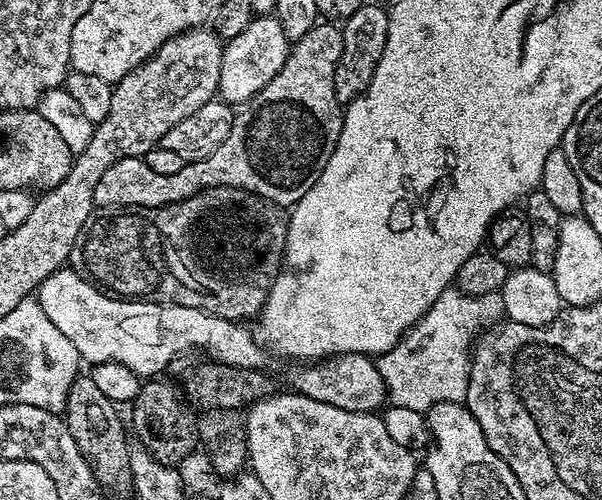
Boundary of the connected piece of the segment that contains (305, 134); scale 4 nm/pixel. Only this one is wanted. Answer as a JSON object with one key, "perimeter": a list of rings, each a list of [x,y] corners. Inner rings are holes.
{"perimeter":[[[318,22],[307,34],[290,47],[287,62],[283,62],[283,70],[259,90],[255,99],[250,100],[236,113],[231,126],[231,134],[213,154],[199,161],[191,161],[175,174],[155,174],[151,166],[143,159],[135,157],[123,158],[115,162],[106,173],[99,178],[95,187],[94,202],[101,210],[109,210],[112,204],[118,204],[121,210],[140,210],[142,208],[165,208],[169,204],[178,204],[208,188],[227,186],[242,188],[251,194],[270,200],[272,204],[292,206],[315,186],[319,174],[331,162],[331,154],[335,154],[339,120],[333,117],[333,79],[339,62],[339,54],[343,54],[343,42],[338,25],[333,22]]]}

